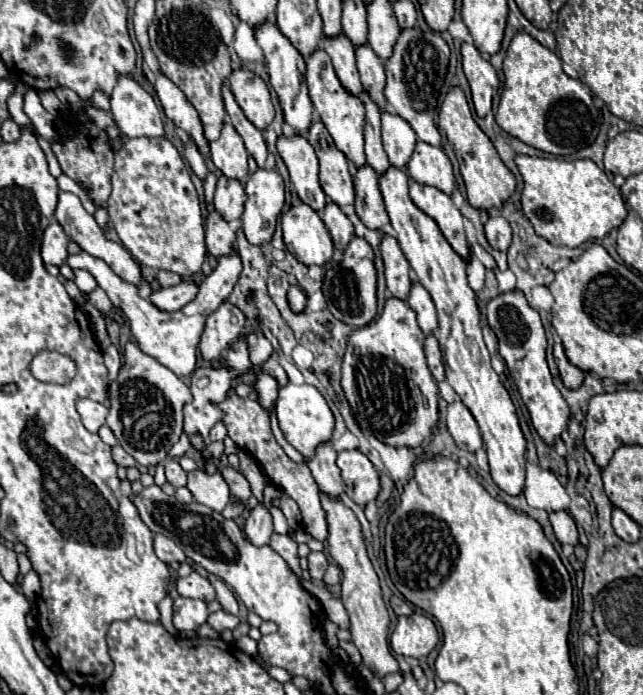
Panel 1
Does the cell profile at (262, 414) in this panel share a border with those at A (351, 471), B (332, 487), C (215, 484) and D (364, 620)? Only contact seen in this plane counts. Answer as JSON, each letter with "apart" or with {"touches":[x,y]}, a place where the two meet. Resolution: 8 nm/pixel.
{"A":"apart","B":{"touches":[314,479]},"C":"apart","D":{"touches":[325,516]}}

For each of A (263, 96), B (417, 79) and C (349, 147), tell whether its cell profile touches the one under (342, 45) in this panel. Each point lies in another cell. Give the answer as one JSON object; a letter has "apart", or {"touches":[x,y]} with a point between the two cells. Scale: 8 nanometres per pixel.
{"A":"apart","B":"apart","C":{"touches":[337,74]}}

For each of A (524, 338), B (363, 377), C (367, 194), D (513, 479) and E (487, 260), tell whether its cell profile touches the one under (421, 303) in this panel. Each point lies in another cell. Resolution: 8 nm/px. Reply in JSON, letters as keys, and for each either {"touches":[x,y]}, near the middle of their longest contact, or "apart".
{"A":"apart","B":{"touches":[416,317]},"C":"apart","D":{"touches":[431,300]},"E":"apart"}

